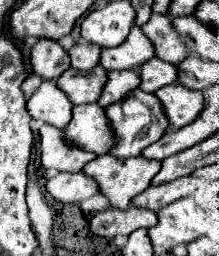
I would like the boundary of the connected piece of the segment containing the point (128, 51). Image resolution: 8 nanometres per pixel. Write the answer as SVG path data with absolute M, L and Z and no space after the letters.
M133 26L127 40L117 48L103 48L99 56L99 64L105 70L127 70L137 68L143 60L153 58L153 44L145 38L139 26Z

